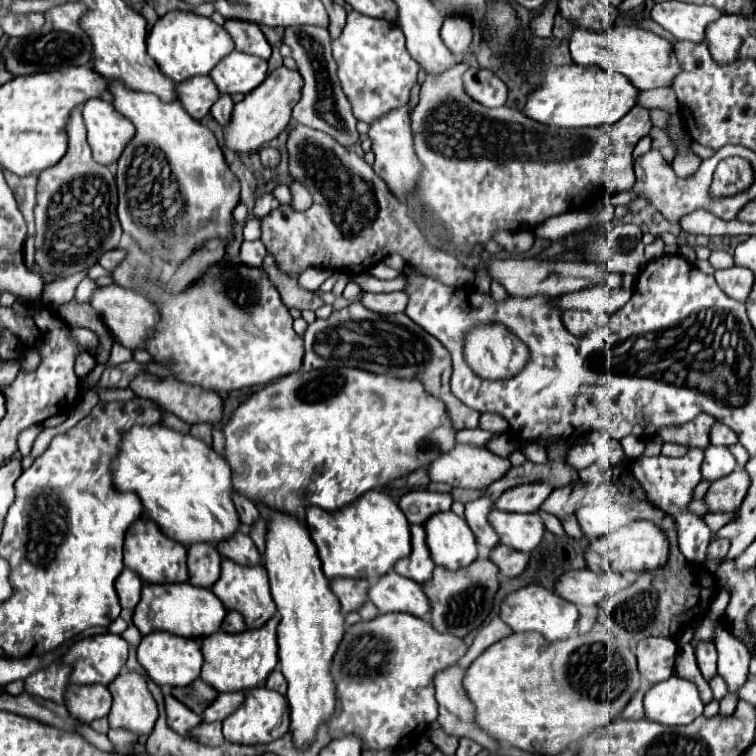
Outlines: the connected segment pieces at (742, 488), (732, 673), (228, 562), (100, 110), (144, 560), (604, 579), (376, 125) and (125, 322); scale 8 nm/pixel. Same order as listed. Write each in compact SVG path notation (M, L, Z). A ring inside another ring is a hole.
M734 469L730 475L714 481L704 497L704 503L710 513L730 513L742 503L742 495L746 495L746 487L750 479L746 479L744 469Z
M716 621L714 625L714 645L718 651L718 673L728 683L728 689L736 693L738 687L748 679L750 657L746 645L734 639L722 621Z
M224 559L222 561L222 575L220 575L218 583L214 583L212 591L214 591L214 595L218 595L218 599L230 611L242 613L242 617L246 619L246 625L250 629L262 627L276 613L276 605L274 605L272 595L270 595L268 575L266 575L264 565L252 565L250 567L250 565L238 565L232 559Z
M100 97L88 99L82 107L88 129L88 145L98 163L116 163L126 143L134 137L134 125Z
M146 515L136 519L124 539L124 565L132 569L144 583L182 583L188 581L186 569L186 547L178 541L162 535L158 525L150 521Z
M580 569L564 573L556 583L556 593L574 605L598 605L604 595L618 593L624 587L624 577L618 573Z
M410 103L396 107L390 113L382 115L380 119L372 121L368 137L372 141L372 151L376 155L374 171L378 175L382 175L382 179L386 179L386 183L390 183L390 189L394 191L394 195L398 195L398 199L406 199L406 187L410 187L410 183L414 183L414 179L418 179L418 171L420 171L418 159L412 149Z
M108 285L108 287L98 287L92 297L90 297L90 305L94 307L94 311L98 313L98 317L102 319L102 323L106 325L108 333L112 335L112 339L128 349L142 349L142 341L144 337L148 337L148 333L154 329L154 325L158 323L158 311L156 307L142 297L140 293L120 287L120 285Z

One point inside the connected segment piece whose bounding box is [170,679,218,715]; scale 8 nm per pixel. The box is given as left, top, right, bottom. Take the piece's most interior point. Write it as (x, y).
(197, 696)

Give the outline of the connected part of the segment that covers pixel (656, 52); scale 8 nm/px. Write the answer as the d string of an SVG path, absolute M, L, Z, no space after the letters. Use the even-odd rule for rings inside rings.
M614 25L612 29L598 31L598 33L576 27L570 33L570 53L572 53L574 63L578 63L582 67L598 65L604 71L622 73L638 89L668 87L672 83L674 75L678 75L678 71L680 71L678 61L674 59L672 43L668 43L666 39L662 39L654 33L632 27L632 25Z

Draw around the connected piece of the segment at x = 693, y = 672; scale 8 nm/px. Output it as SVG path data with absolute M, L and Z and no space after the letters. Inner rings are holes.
M682 645L680 651L678 651L678 657L676 657L676 673L688 681L692 681L698 691L700 691L700 697L704 703L708 703L712 699L712 689L708 685L708 681L704 679L704 675L698 671L698 665L696 665L696 657L694 657L694 647L692 645Z

